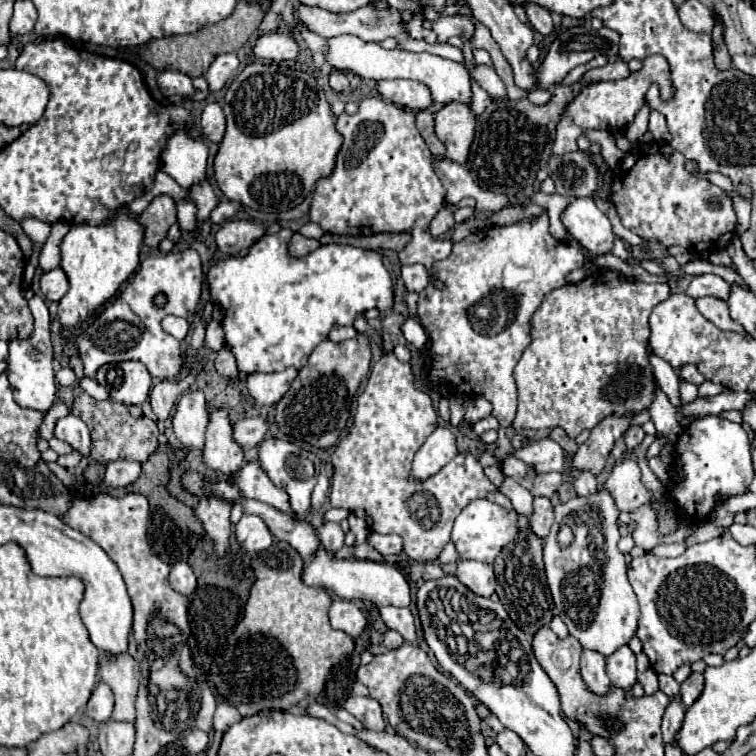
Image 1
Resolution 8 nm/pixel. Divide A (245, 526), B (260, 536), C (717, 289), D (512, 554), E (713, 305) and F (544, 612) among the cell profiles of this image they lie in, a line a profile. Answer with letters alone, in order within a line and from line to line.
A B
C
D F
E

